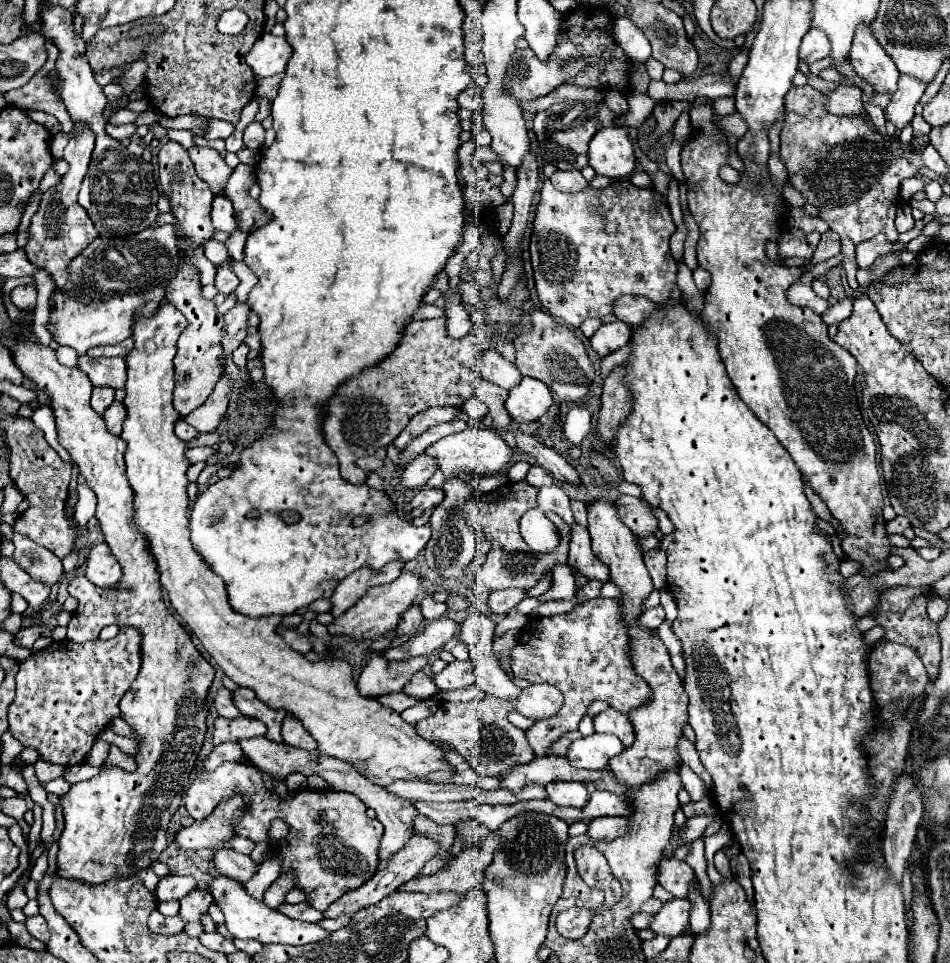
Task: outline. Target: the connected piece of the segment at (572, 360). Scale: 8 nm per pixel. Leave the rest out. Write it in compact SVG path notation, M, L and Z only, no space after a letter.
M533 310L531 312L531 322L533 330L527 334L521 334L513 346L517 350L515 364L523 376L535 376L537 380L545 382L561 400L567 402L579 402L585 400L589 394L589 384L591 378L595 378L595 368L591 358L587 356L585 344L577 338L577 334L567 328L565 324L559 324L555 318L551 318L543 310Z

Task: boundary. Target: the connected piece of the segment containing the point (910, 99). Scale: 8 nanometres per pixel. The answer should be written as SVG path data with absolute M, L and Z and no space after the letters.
M901 74L899 78L899 90L895 92L893 100L885 108L885 118L893 124L895 132L899 134L907 124L911 124L915 116L915 106L919 104L919 98L925 92L925 84L915 80L913 76Z

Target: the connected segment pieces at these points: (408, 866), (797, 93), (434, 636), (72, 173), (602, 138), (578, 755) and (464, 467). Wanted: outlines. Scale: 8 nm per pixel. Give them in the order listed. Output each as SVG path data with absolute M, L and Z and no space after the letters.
M413 834L411 840L405 844L405 848L399 850L399 852L391 858L391 862L389 862L387 866L381 866L381 868L377 870L377 874L375 874L371 880L367 880L367 884L363 884L365 888L357 888L357 890L347 892L341 900L337 900L335 904L331 904L331 908L327 908L327 910L323 912L323 916L325 916L325 918L335 918L335 916L353 914L353 912L357 912L357 910L361 910L361 908L367 908L367 906L371 906L371 904L377 904L379 900L383 900L383 898L389 896L391 892L395 892L401 884L405 884L407 880L411 880L413 876L417 876L417 874L421 872L421 868L425 866L425 862L431 860L437 852L439 852L439 844L435 844L435 840L431 840L431 836Z
M793 86L793 88L787 92L787 96L785 96L785 110L787 110L787 118L785 118L783 130L781 130L781 152L779 152L779 154L781 154L781 160L783 160L785 168L787 168L787 172L789 172L789 180L791 180L791 184L793 184L793 188L799 190L801 196L803 196L809 204L813 204L813 206L819 208L819 218L825 220L833 232L837 232L841 238L851 238L855 246L861 244L861 242L865 242L865 240L871 240L871 238L877 236L877 234L885 234L889 242L897 242L899 232L895 230L895 214L897 214L897 208L899 208L899 186L901 186L901 180L903 180L903 178L917 176L919 168L923 166L921 160L919 160L919 152L929 144L929 138L925 138L925 136L915 136L911 148L907 148L907 152L905 152L905 148L901 146L901 142L891 142L889 138L881 136L877 130L873 130L873 128L869 126L869 122L865 122L865 120L861 120L861 118L857 118L857 116L853 118L853 116L833 116L833 114L829 114L829 112L825 110L825 94L821 94L819 90L815 90L815 88L811 88L811 86Z
M439 618L433 620L425 632L421 632L419 636L411 638L409 642L389 648L385 652L387 662L399 662L399 660L409 660L415 656L431 656L433 652L441 650L447 642L451 642L453 638L457 638L461 630L461 624L451 620L451 618Z
M83 130L81 134L77 134L75 138L69 140L69 144L65 146L65 152L63 152L63 158L69 162L69 172L57 182L57 186L49 188L43 194L39 208L37 208L35 216L31 218L29 240L25 244L27 258L35 266L41 266L43 270L47 270L53 276L57 288L65 288L69 282L67 264L75 256L79 256L79 252L83 252L83 248L87 248L87 244L91 244L91 240L95 240L99 236L91 218L87 216L85 208L79 206L79 202L77 202L77 194L79 194L81 182L87 174L93 146L95 146L95 136L89 130Z
M627 126L601 128L589 142L589 164L601 176L625 178L635 168L635 148Z
M593 734L587 738L579 738L569 746L567 758L575 768L599 770L609 764L613 756L623 752L625 746L617 736L611 734Z
M467 428L459 434L451 434L447 438L441 438L433 446L427 448L427 454L435 456L439 460L439 468L443 470L445 478L461 476L465 472L473 472L479 476L493 476L505 472L505 468L511 462L511 456L515 454L515 448L511 448L497 432L487 428Z

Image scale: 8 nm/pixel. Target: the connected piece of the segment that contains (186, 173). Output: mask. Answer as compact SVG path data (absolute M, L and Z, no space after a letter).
M169 140L159 150L159 184L161 192L165 192L171 198L171 210L175 212L181 232L189 238L187 246L201 246L207 238L213 236L213 224L209 218L211 212L211 200L213 192L207 188L205 180L199 180L199 174L195 172L195 166L191 164L189 152L175 140Z

